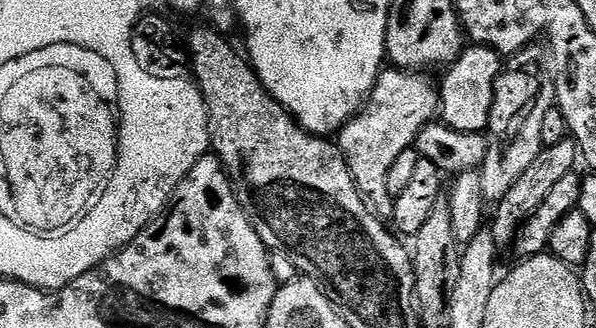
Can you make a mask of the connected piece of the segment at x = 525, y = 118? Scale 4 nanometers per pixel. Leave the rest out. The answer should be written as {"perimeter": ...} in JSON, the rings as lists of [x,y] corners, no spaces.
{"perimeter":[[[500,93],[500,109],[492,109],[486,159],[480,168],[487,204],[497,205],[542,151],[540,129],[544,129],[544,116],[550,107],[540,95],[544,93]]]}

